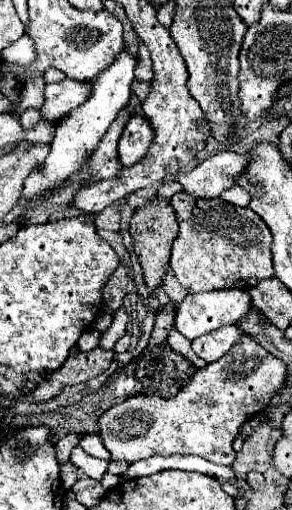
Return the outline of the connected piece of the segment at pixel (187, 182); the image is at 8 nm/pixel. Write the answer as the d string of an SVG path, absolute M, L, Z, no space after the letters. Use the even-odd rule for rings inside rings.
M219 151L205 159L189 173L179 173L177 181L193 197L213 199L237 183L237 177L247 169L251 155L235 151Z

